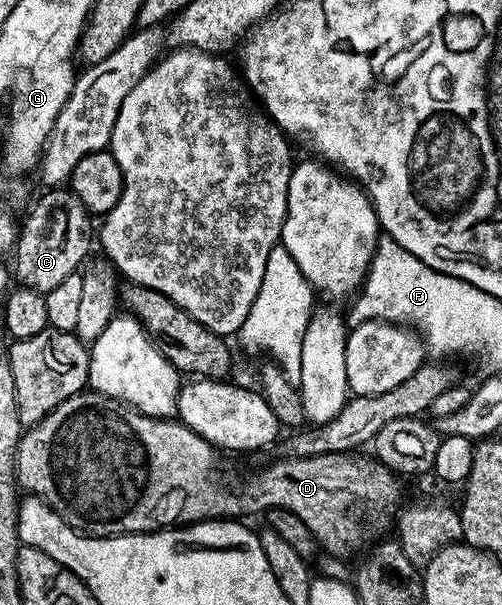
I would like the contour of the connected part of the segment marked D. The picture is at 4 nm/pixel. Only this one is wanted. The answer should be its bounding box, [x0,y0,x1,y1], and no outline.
[16,388,401,556]

